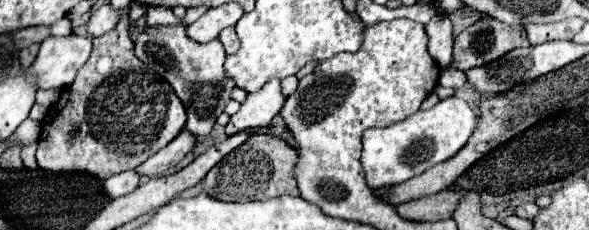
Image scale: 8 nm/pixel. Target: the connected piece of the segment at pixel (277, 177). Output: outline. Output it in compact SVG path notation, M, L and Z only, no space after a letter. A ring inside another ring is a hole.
M254 134L250 136L242 146L238 146L232 154L224 156L220 160L220 166L214 166L204 182L196 184L194 188L186 190L180 196L196 196L200 192L206 192L218 200L226 202L244 202L244 200L266 200L282 194L298 196L296 180L294 180L294 164L298 160L298 154L292 146L282 142L280 138L268 136L268 134Z

